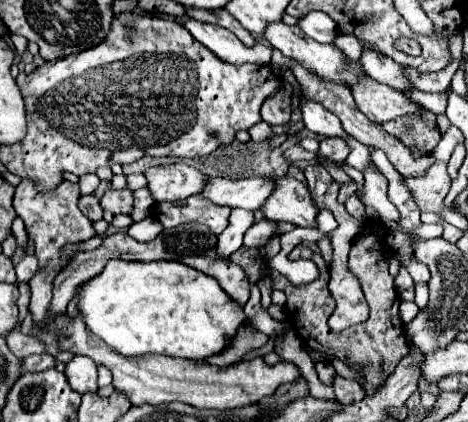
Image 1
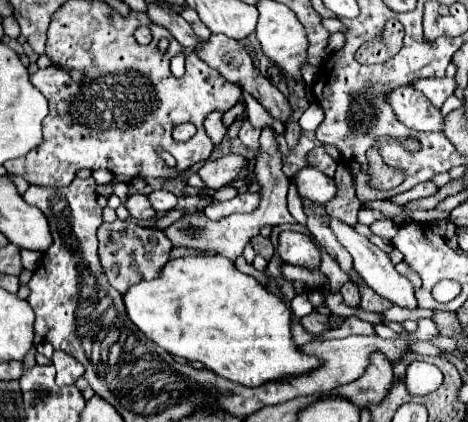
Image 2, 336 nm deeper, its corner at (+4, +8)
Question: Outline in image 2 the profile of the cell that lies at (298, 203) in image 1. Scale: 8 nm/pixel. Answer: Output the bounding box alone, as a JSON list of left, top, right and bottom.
[326,216,418,308]

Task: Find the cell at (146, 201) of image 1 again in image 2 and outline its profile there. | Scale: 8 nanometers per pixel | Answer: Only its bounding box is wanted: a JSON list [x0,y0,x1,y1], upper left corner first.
[148,190,178,212]

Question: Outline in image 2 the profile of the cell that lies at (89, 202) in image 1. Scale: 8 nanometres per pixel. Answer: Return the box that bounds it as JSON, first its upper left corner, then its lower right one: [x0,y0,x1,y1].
[98,222,172,292]

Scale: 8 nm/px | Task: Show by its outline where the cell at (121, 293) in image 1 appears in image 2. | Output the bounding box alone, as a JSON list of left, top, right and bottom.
[124,256,320,386]

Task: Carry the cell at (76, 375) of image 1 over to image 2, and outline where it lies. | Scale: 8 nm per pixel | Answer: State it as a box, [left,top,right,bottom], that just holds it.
[52,350,84,386]

